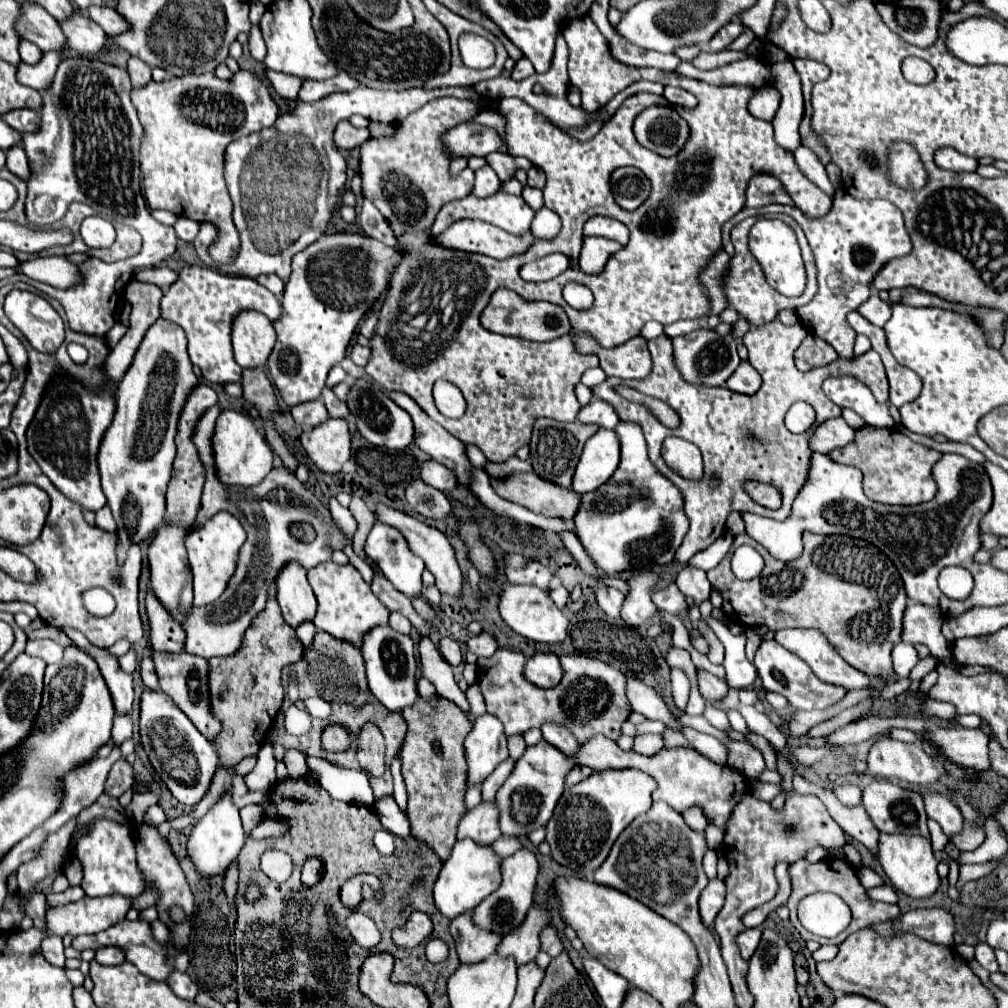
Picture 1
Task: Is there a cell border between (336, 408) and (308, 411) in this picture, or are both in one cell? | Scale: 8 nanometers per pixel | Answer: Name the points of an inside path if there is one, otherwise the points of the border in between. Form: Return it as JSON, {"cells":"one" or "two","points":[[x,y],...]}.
{"cells":"two","points":[[320,399],[323,401],[323,404],[325,404],[325,406],[327,407],[330,417]]}

